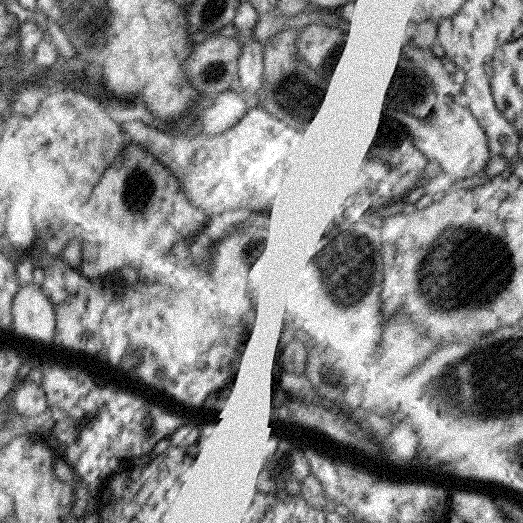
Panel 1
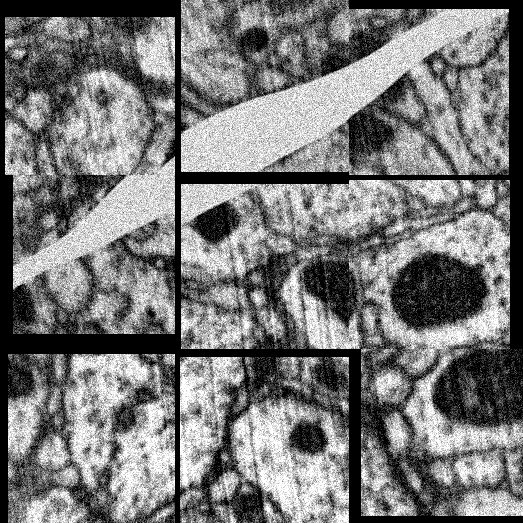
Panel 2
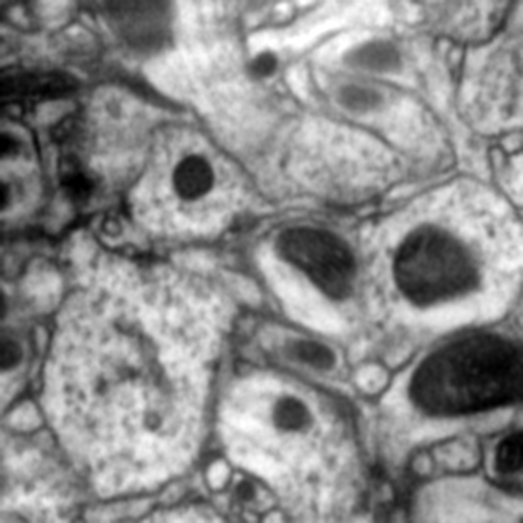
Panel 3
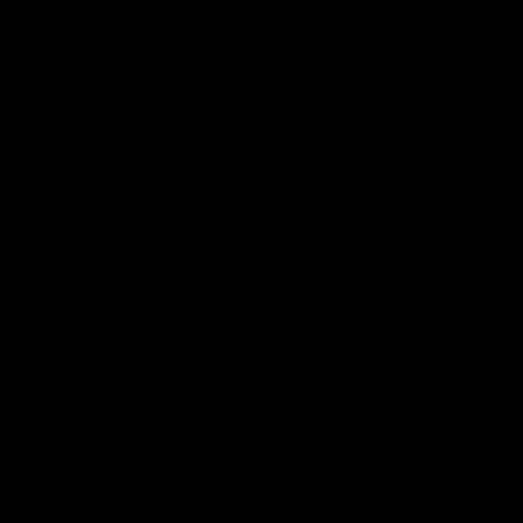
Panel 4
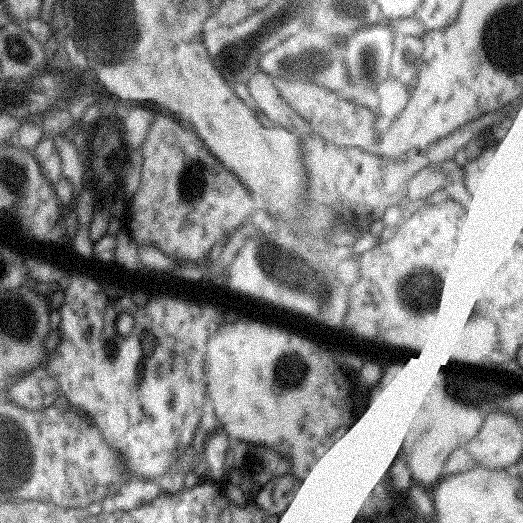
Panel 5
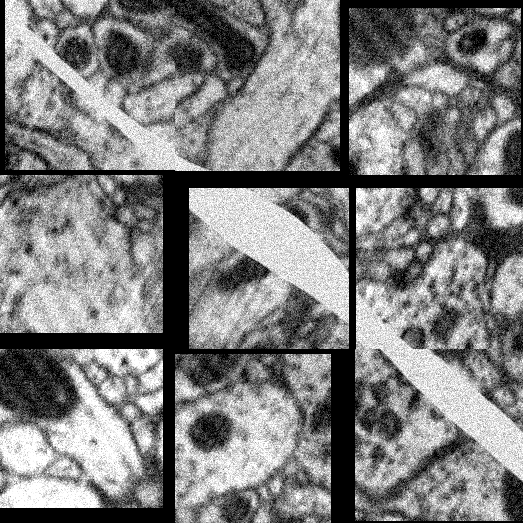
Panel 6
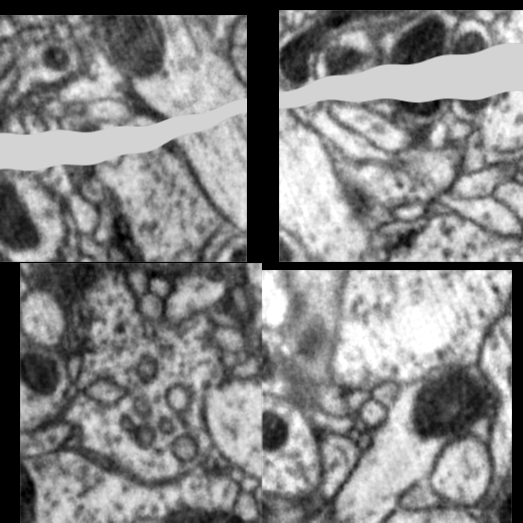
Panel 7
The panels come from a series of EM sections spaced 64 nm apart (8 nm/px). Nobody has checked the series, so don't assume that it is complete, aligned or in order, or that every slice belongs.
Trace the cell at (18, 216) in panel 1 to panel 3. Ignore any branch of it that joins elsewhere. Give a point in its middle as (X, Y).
(51, 160)

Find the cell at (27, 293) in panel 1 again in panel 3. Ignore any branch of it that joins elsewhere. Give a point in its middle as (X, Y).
(43, 285)

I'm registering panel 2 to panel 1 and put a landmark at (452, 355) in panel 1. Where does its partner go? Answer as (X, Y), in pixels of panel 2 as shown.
(459, 354)

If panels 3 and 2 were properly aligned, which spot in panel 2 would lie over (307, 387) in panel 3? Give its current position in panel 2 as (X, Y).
(321, 410)

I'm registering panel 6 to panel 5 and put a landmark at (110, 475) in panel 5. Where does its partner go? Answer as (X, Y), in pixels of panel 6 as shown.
(421, 505)

